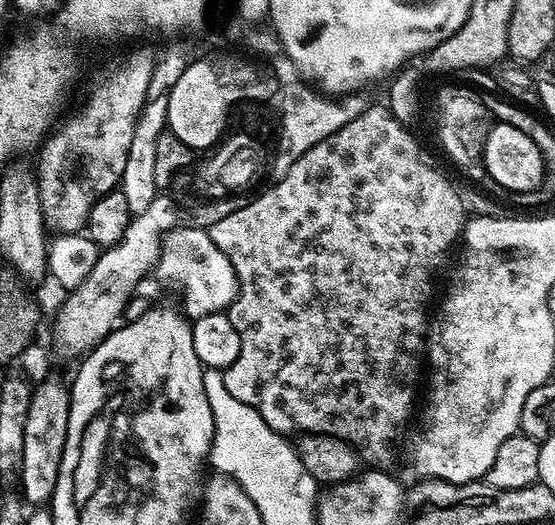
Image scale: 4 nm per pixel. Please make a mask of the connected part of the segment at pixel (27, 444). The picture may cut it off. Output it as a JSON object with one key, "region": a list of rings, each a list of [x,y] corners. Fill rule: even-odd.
{"region":[[[52,381],[38,384],[32,392],[27,421],[25,421],[21,475],[22,498],[33,507],[48,504],[56,489],[57,472],[60,470],[61,455],[64,453],[65,439],[68,435],[70,392]]]}

